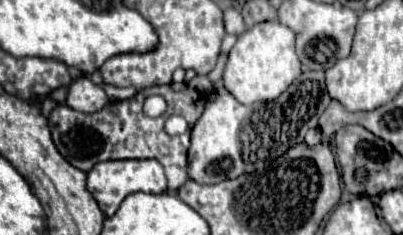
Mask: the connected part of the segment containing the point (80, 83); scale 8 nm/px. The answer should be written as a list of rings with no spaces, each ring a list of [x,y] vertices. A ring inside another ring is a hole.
[[[80,76],[72,80],[68,88],[68,98],[66,98],[66,106],[70,106],[72,110],[98,112],[104,108],[106,102],[108,102],[108,96],[104,88],[94,84],[88,76]]]

